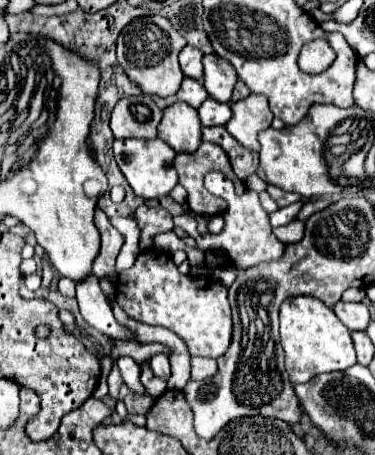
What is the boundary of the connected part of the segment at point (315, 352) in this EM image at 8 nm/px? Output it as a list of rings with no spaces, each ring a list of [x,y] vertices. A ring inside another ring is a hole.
[[[295,296],[281,304],[281,346],[285,350],[285,368],[289,372],[289,378],[293,384],[307,382],[313,376],[321,372],[335,372],[335,370],[347,370],[355,364],[355,348],[351,340],[351,332],[341,324],[337,314],[327,308],[319,298],[315,296]]]

